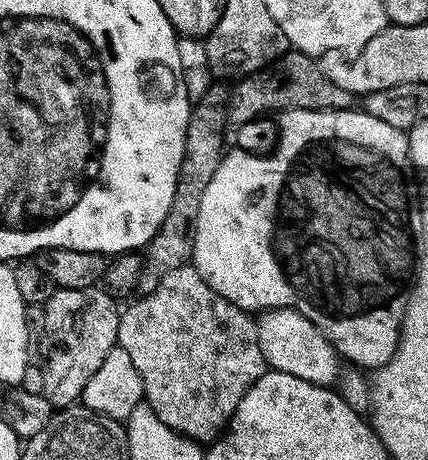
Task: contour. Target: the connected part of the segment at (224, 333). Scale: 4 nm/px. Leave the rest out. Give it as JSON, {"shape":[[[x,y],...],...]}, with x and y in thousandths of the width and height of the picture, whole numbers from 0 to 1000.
{"shape":[[[449,576],[418,580],[397,593],[388,593],[388,602],[379,602],[379,611],[357,633],[329,639],[325,646],[329,650],[320,659],[304,661],[299,670],[292,665],[283,674],[271,741],[278,754],[294,759],[304,767],[313,793],[327,804],[327,815],[336,822],[336,867],[346,876],[343,883],[369,898],[381,920],[397,924],[411,937],[423,937],[439,952],[460,959],[479,959],[477,954],[486,954],[484,959],[502,957],[530,930],[533,917],[542,911],[542,900],[556,889],[556,872],[565,872],[565,863],[575,863],[579,848],[617,817],[621,791],[612,776],[612,750],[603,746],[598,693],[582,678],[568,676],[563,667],[540,659],[528,646],[512,641],[458,591],[456,578]]]}

